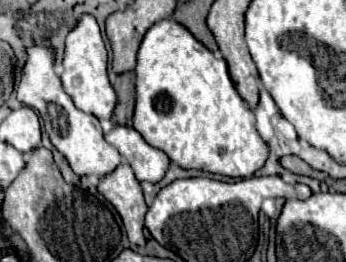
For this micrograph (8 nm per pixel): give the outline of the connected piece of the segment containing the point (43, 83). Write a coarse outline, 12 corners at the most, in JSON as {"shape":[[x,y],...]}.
{"shape":[[28,49],[18,101],[40,113],[74,173],[122,163],[100,121],[76,109],[52,49]]}

